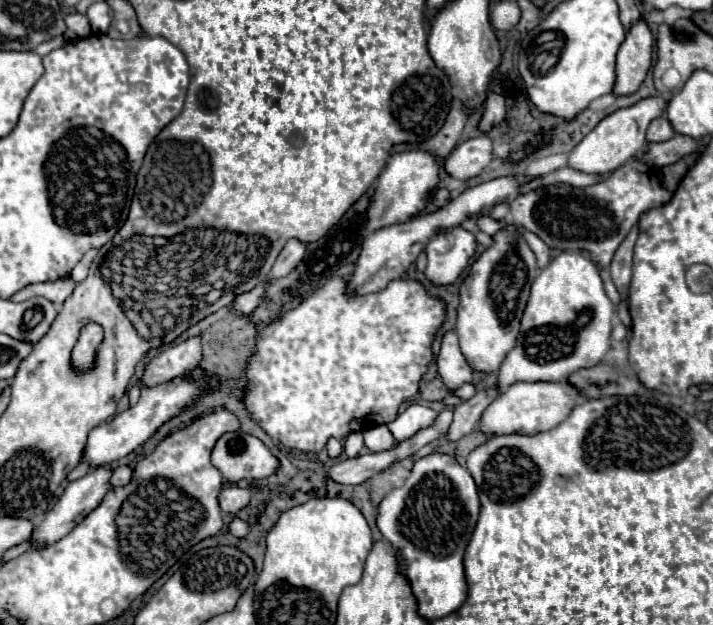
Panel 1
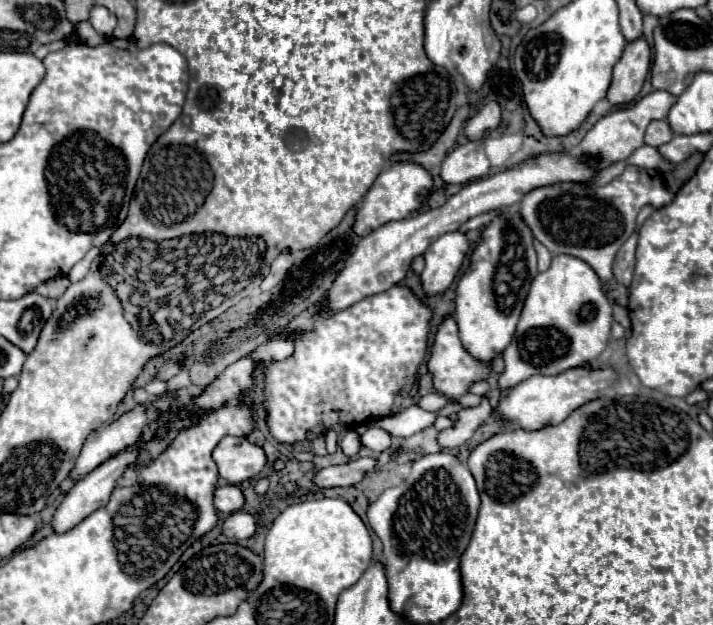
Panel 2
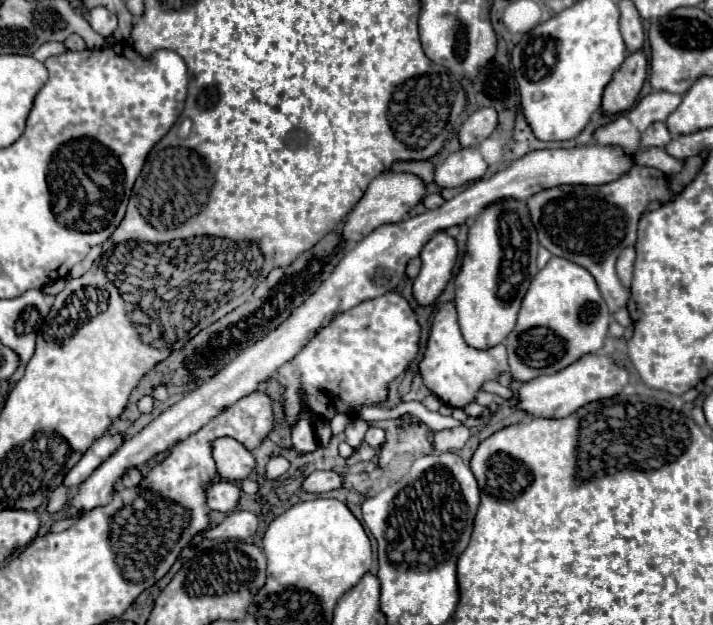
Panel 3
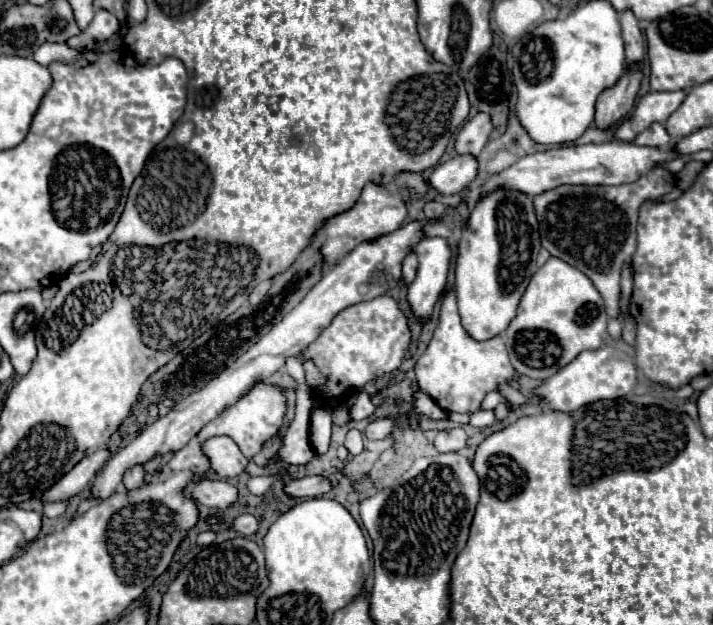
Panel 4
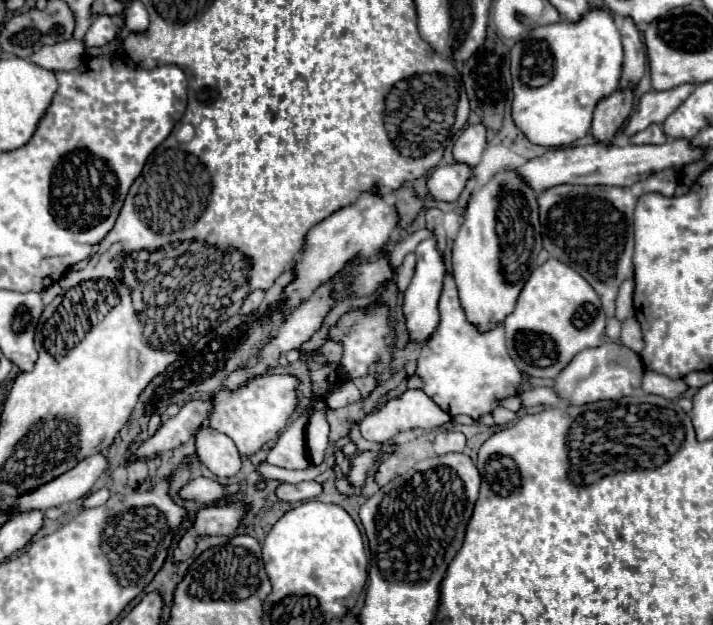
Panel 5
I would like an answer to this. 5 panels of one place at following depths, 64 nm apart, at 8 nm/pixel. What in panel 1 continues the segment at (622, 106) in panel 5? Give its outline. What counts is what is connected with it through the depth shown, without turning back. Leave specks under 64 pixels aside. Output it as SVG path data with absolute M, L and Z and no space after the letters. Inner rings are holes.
M644 18L634 22L626 32L626 40L618 50L618 64L616 64L616 84L614 92L624 96L638 90L642 84L650 62L652 62L652 32Z

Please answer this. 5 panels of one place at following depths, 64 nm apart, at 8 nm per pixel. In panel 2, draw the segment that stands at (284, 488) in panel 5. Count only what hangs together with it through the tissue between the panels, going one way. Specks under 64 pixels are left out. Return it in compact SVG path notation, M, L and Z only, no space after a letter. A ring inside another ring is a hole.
M366 456L366 458L358 458L358 460L348 460L346 464L338 464L338 466L328 466L324 470L320 470L314 478L314 482L320 488L330 488L330 486L354 486L358 484L374 466L378 464L378 460L374 456Z

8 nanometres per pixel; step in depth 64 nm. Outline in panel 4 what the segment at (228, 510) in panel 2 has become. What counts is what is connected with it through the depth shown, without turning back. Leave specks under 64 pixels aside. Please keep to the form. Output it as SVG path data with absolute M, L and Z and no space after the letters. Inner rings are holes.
M202 478L196 486L192 496L208 506L208 508L216 508L216 510L226 510L230 508L236 498L238 498L238 490L236 486L232 486L226 480L210 480L210 478Z

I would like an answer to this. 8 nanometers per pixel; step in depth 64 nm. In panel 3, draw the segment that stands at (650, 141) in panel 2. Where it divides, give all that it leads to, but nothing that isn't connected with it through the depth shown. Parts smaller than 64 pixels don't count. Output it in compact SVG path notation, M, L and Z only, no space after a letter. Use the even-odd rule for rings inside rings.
M654 122L650 124L644 132L642 132L642 146L658 146L658 148L664 148L668 142L672 140L668 128L664 122Z

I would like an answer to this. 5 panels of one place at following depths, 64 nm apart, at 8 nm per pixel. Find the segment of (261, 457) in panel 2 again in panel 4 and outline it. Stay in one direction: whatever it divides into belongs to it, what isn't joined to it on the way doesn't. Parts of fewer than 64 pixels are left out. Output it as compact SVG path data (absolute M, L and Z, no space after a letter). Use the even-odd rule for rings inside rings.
M214 436L210 440L204 442L204 452L206 456L210 458L210 464L212 464L212 470L228 480L228 478L236 478L240 476L246 466L248 466L248 458L240 452L240 448L236 446L236 442L228 436Z

